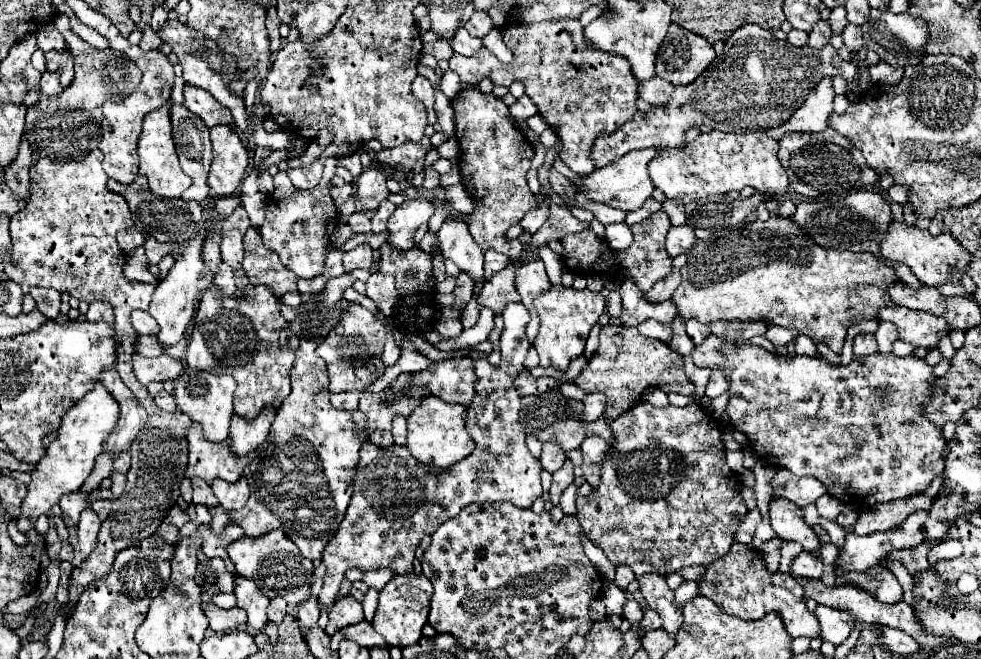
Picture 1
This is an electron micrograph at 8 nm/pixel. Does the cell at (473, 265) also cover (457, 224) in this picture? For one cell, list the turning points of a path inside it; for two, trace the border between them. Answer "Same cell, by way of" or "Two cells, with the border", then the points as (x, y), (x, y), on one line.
Same cell, by way of (466, 262)

